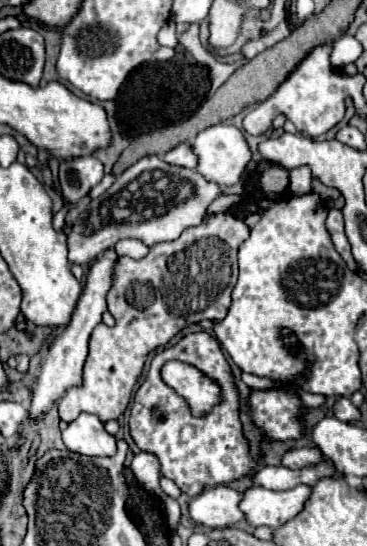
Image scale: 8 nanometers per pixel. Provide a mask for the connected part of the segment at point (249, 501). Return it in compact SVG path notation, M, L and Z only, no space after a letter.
M250 486L244 490L240 500L240 510L250 526L268 526L278 528L286 524L298 510L302 510L306 498L310 496L308 486L296 486L290 490L268 490L262 486Z

